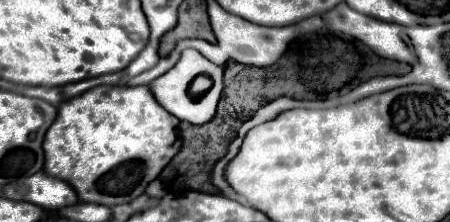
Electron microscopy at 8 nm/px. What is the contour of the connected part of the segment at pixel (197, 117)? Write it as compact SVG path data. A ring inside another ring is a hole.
M188 48L182 52L182 58L176 62L174 68L170 68L166 74L162 74L160 78L156 78L150 84L150 90L154 94L154 98L170 112L174 114L178 120L186 120L190 124L204 124L208 122L218 106L220 100L220 92L222 92L222 68L212 64L208 58L204 58L200 52ZM198 76L206 76L210 78L210 86L206 90L198 90L194 86Z

